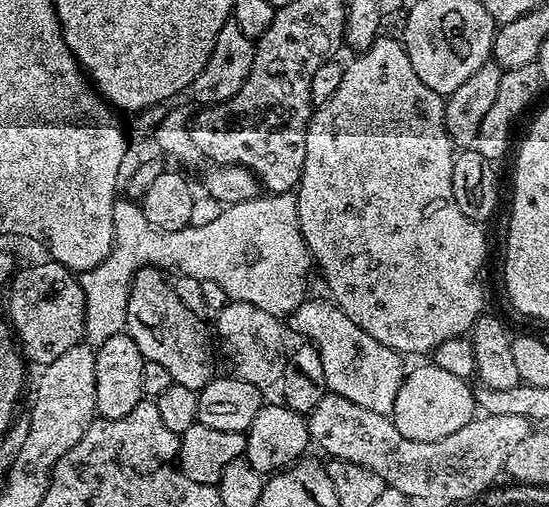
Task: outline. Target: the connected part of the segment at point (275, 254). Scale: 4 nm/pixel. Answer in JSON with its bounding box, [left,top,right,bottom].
[79,192,313,349]

